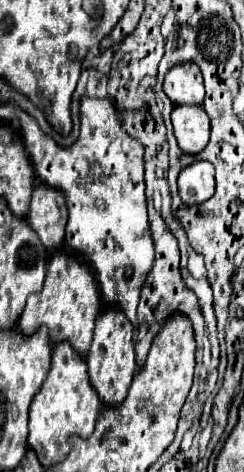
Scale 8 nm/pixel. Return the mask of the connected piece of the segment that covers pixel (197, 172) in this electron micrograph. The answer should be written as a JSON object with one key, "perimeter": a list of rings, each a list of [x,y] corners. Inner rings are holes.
{"perimeter":[[[197,161],[179,175],[179,195],[187,205],[207,201],[215,191],[215,169],[209,161]]]}

